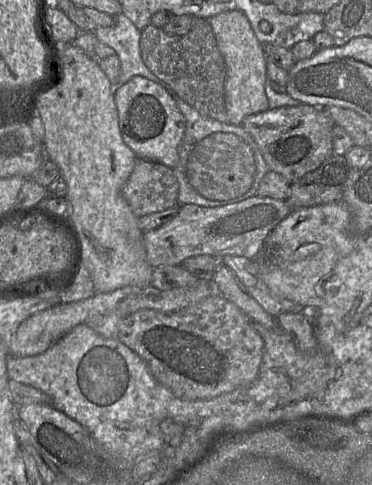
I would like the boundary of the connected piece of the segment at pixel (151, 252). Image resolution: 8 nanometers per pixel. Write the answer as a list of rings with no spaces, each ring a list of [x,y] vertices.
[[[257,195],[220,207],[181,205],[178,214],[170,222],[157,229],[144,231],[147,262],[157,268],[181,265],[184,260],[199,255],[256,258],[270,232],[291,212],[292,208],[286,200]]]

